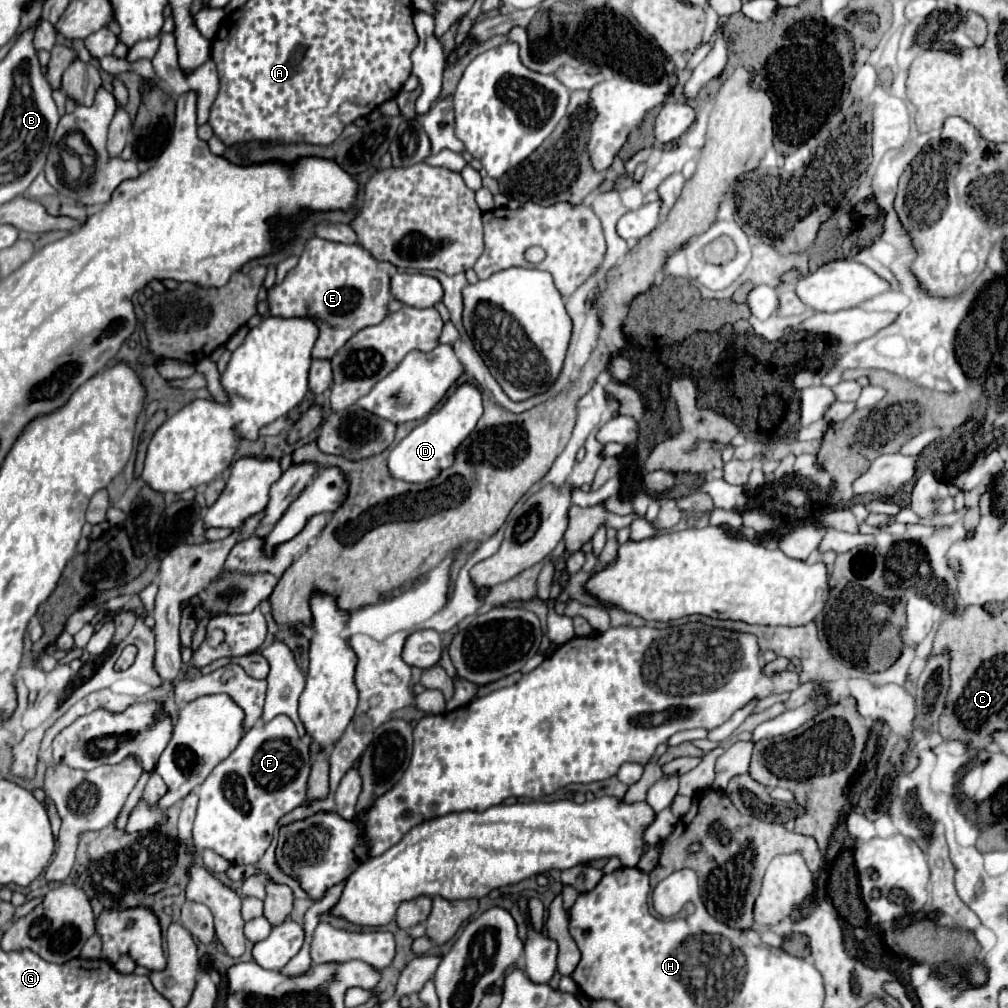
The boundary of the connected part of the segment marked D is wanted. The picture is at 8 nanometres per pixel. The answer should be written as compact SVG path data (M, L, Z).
M464 383L460 385L450 399L436 411L432 411L424 423L412 429L412 433L402 439L388 457L388 469L392 477L404 479L410 483L426 483L434 479L440 469L446 469L452 465L452 455L456 447L468 437L468 433L476 427L476 421L482 415L482 395L476 387Z

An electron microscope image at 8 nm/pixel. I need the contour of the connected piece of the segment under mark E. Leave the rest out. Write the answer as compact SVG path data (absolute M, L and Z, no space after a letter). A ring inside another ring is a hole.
M314 237L306 243L304 253L298 265L286 275L280 285L274 285L268 291L270 315L278 317L312 317L320 327L320 337L312 349L312 357L316 359L330 359L352 335L360 329L378 325L388 315L388 301L390 301L390 263L374 259L362 245L342 245L332 243L320 237Z

